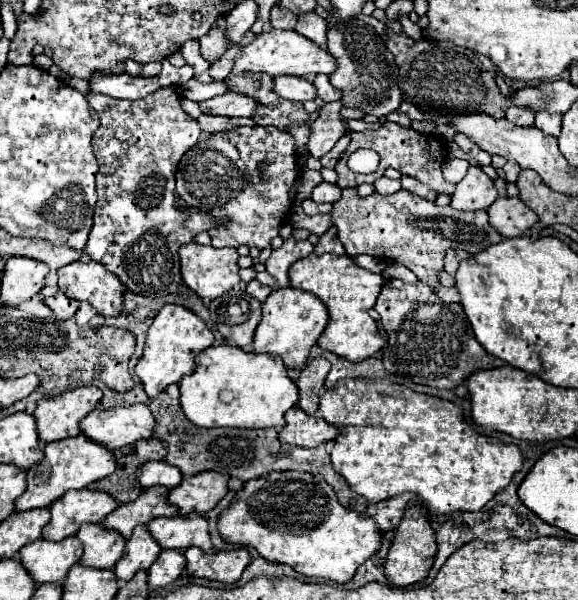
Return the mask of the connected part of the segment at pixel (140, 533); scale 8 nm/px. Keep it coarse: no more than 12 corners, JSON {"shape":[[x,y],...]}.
{"shape":[[138,525],[114,573],[130,581],[150,569],[160,545],[146,525]]}

